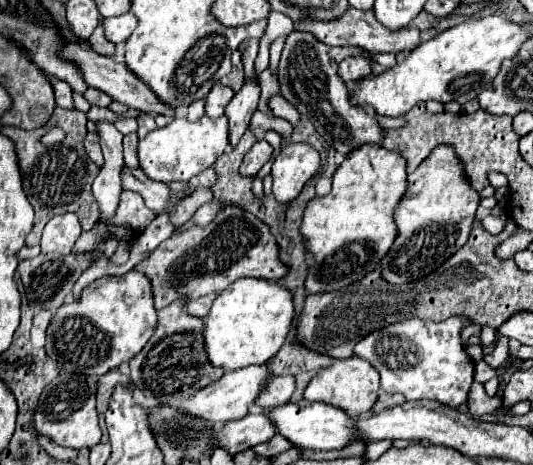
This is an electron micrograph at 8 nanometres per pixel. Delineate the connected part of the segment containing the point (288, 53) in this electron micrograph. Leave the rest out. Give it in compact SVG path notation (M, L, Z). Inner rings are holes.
M293 30L287 36L285 50L281 54L281 62L277 68L279 74L279 86L281 86L281 96L293 104L301 116L307 116L317 132L327 140L329 146L333 146L339 154L349 156L353 150L357 150L363 144L383 144L385 130L379 126L379 122L365 114L365 110L351 106L347 88L343 80L339 78L339 64L347 56L357 56L363 54L369 58L365 50L359 48L333 48L325 46L323 42L317 42L315 36L309 32L297 32Z

